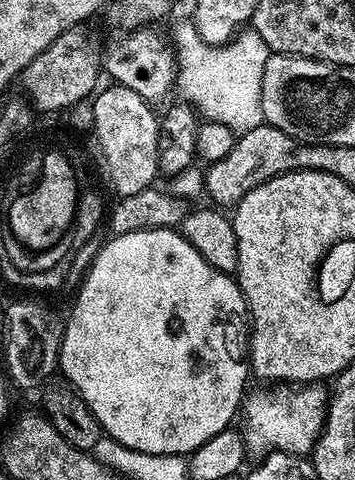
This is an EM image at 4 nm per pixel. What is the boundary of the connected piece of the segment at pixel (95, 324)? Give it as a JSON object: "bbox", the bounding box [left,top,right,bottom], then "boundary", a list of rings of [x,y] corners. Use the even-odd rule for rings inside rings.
{"bbox":[58,227,249,456],"boundary":[[[163,227],[148,231],[131,232],[128,235],[115,235],[112,243],[107,243],[99,251],[79,296],[75,299],[75,308],[71,311],[71,320],[66,320],[63,329],[63,344],[59,350],[58,370],[62,378],[69,380],[77,389],[79,396],[89,405],[93,417],[97,417],[102,434],[116,439],[121,445],[129,445],[129,449],[137,449],[141,453],[157,453],[158,455],[190,456],[191,452],[205,445],[209,437],[228,430],[232,426],[231,418],[236,418],[245,398],[243,386],[249,379],[249,312],[243,300],[243,290],[232,276],[213,269],[185,241],[178,230]]]}

